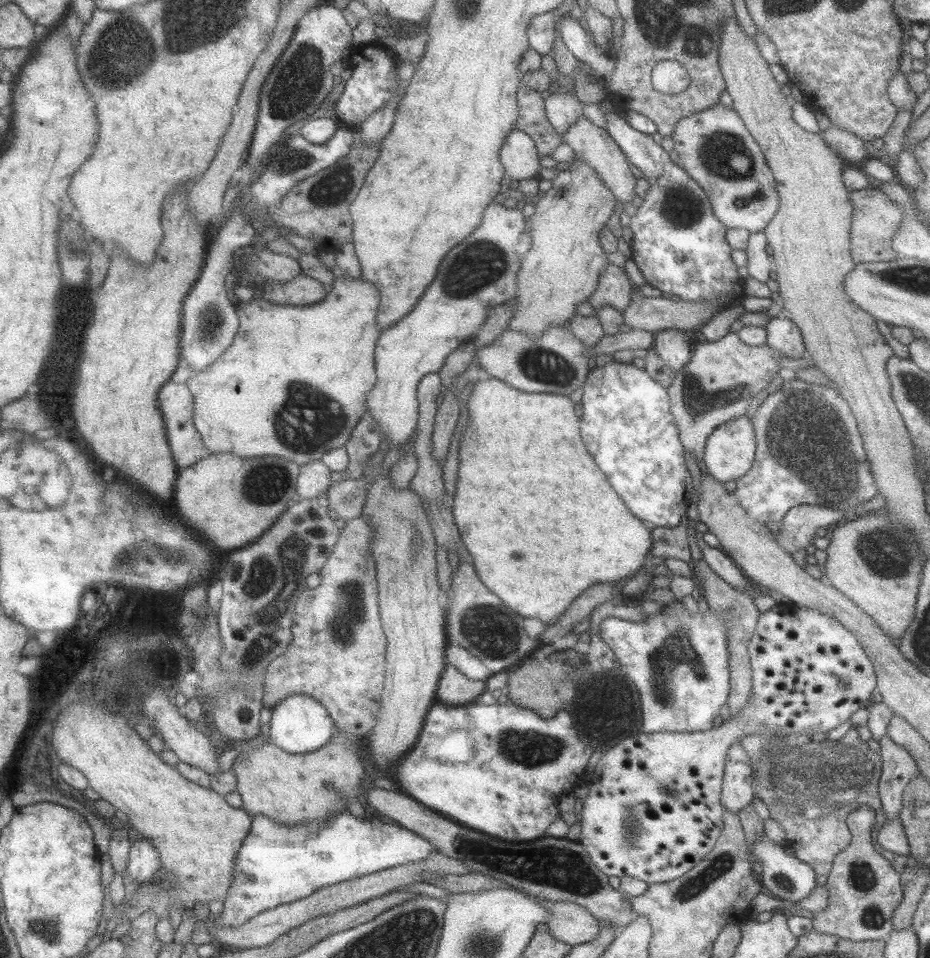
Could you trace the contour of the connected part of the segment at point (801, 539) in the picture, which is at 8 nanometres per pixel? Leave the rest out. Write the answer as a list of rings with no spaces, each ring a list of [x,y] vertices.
[[[799,504],[784,512],[774,534],[775,542],[787,553],[805,548],[815,537],[817,528],[824,528],[830,524],[842,522],[849,514],[833,511],[827,507]]]

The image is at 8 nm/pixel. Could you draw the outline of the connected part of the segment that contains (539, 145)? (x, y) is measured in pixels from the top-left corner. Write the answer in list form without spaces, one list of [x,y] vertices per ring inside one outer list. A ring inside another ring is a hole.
[[[520,85],[516,94],[517,118],[514,128],[528,134],[536,146],[539,158],[552,154],[562,138],[549,124],[544,111],[544,99],[534,88]]]

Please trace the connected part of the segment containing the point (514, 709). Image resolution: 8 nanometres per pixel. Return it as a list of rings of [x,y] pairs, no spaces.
[[[437,701],[429,708],[429,712],[427,712],[423,722],[423,728],[421,728],[418,736],[415,746],[401,755],[395,761],[395,766],[388,769],[393,772],[390,779],[397,783],[398,791],[415,799],[419,804],[429,808],[429,810],[433,810],[443,817],[447,816],[447,819],[453,820],[453,822],[465,824],[471,830],[493,834],[496,838],[511,840],[511,842],[515,842],[515,840],[535,840],[535,838],[546,836],[546,828],[549,824],[557,817],[562,816],[557,809],[558,798],[561,795],[571,794],[573,788],[585,782],[585,767],[587,762],[589,762],[589,756],[593,752],[589,744],[579,740],[571,716],[565,710],[559,710],[551,718],[541,719],[534,711],[513,705],[510,702],[502,706],[497,703],[447,705]]]

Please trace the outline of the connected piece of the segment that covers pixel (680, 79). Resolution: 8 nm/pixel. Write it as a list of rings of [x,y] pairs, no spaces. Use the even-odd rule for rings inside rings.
[[[659,62],[651,71],[650,81],[657,92],[675,95],[686,88],[690,78],[679,62]]]

